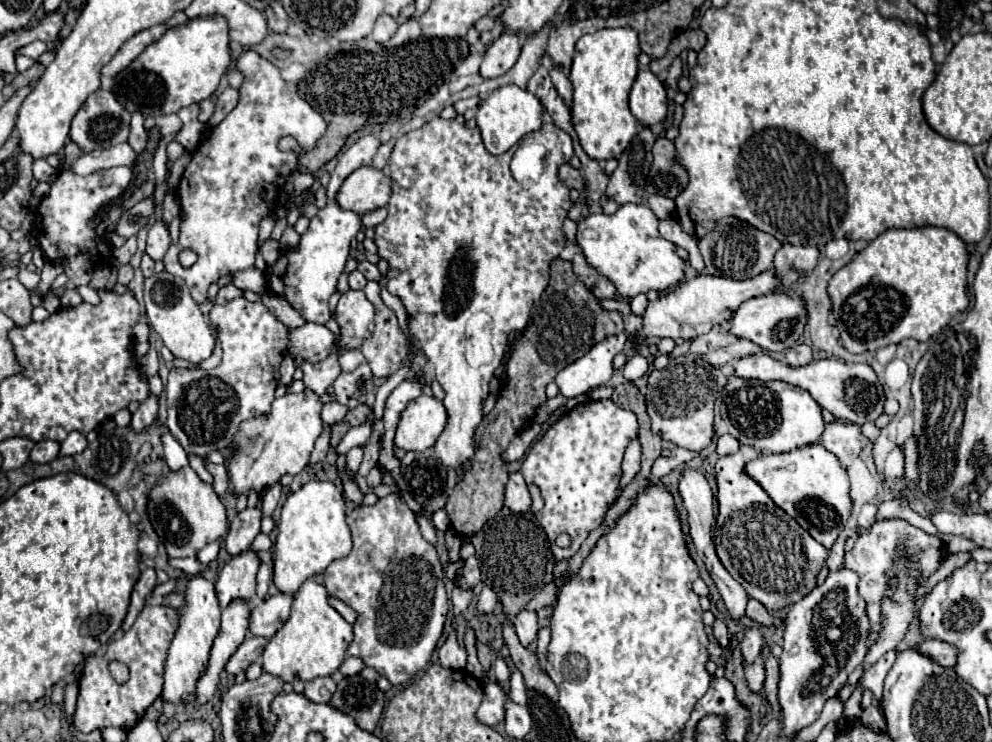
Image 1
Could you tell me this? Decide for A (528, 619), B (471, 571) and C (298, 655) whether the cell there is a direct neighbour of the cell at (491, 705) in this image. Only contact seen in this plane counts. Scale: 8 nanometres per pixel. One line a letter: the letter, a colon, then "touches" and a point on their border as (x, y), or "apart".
A: apart
B: apart
C: apart

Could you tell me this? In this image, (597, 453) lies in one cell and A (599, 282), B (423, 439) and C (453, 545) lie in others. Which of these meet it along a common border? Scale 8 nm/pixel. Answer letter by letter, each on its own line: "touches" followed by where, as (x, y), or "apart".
A: apart
B: apart
C: apart

